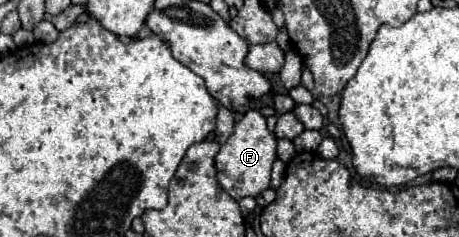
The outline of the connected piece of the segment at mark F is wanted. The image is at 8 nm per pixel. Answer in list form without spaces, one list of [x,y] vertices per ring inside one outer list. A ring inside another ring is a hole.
[[[248,110],[240,122],[236,122],[234,132],[222,144],[220,152],[216,154],[216,170],[218,170],[218,184],[234,198],[256,198],[262,190],[270,186],[270,170],[272,162],[276,160],[276,136],[268,132],[266,118],[258,110]]]

